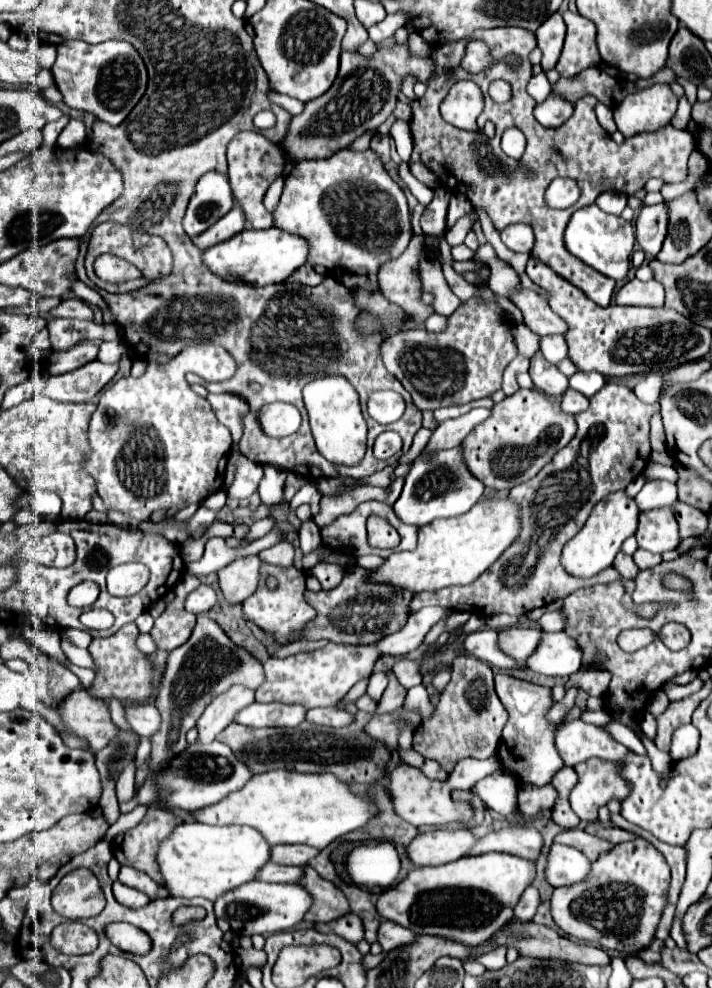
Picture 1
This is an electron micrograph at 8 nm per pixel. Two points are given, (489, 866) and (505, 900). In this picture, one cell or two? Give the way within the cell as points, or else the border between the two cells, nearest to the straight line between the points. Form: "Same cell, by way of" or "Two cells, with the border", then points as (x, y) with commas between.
Same cell, by way of (497, 884)

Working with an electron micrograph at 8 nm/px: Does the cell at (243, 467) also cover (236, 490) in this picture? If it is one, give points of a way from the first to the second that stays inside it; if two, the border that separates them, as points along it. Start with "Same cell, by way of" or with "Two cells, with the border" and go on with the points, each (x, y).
Same cell, by way of (239, 479)

